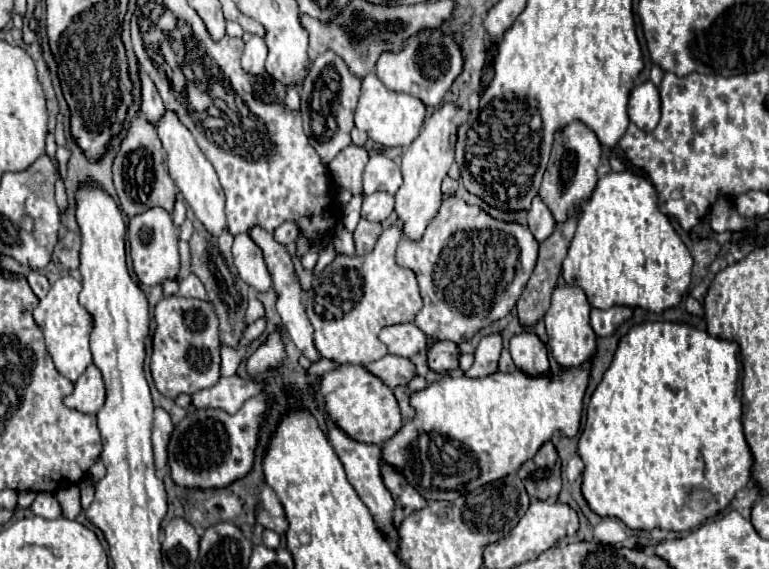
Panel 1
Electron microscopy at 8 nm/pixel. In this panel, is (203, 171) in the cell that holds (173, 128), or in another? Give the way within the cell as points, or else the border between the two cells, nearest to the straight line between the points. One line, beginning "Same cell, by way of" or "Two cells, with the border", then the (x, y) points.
Same cell, by way of (198, 172)

